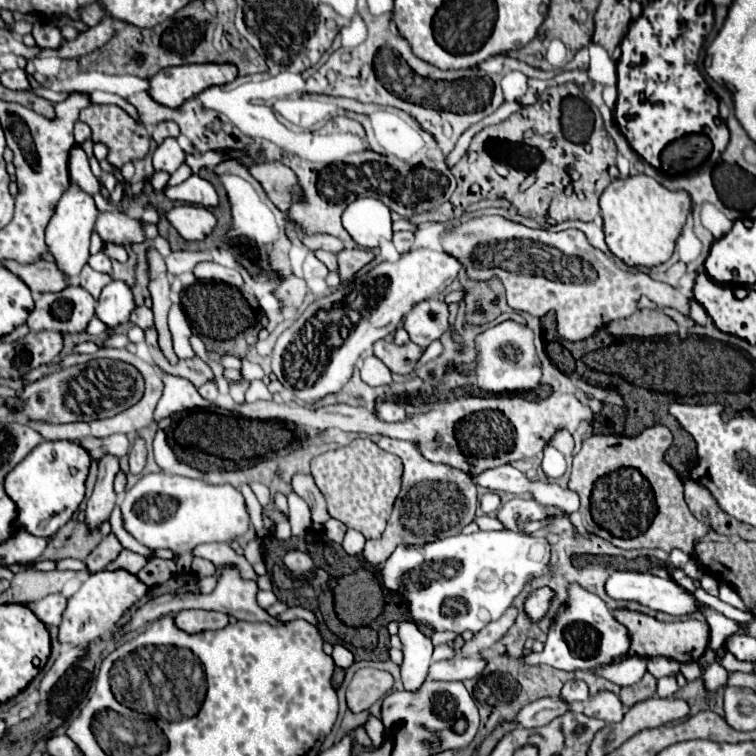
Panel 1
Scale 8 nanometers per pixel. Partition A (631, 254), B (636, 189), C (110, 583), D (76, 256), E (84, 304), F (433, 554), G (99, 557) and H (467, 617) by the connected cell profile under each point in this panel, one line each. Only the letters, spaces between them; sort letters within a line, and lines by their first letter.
A B
C
D
E
F H
G

